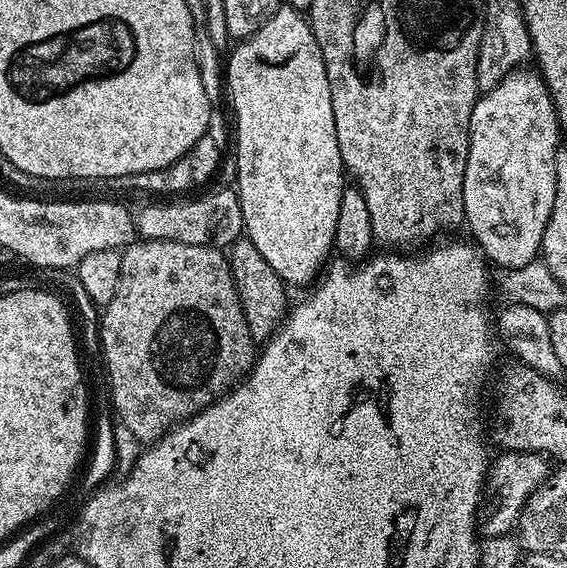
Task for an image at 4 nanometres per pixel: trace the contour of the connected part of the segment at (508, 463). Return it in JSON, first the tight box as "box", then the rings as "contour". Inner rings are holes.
{"box":[478,451,550,538],"contour":[[[500,451],[491,458],[488,476],[484,479],[484,495],[478,510],[478,533],[481,538],[502,537],[517,528],[524,504],[550,476],[549,458],[543,453]]]}

